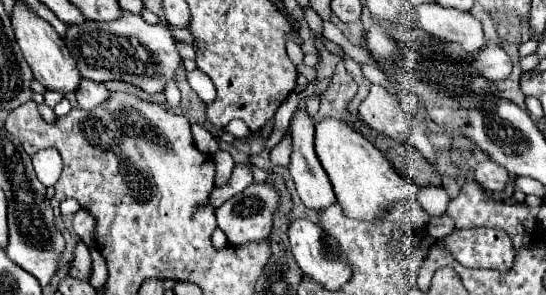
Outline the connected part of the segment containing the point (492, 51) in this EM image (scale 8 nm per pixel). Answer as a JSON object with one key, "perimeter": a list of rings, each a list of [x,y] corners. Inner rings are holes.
{"perimeter":[[[487,44],[487,48],[479,54],[473,56],[478,72],[490,81],[497,81],[509,77],[512,71],[512,61],[506,52],[497,44]]]}

